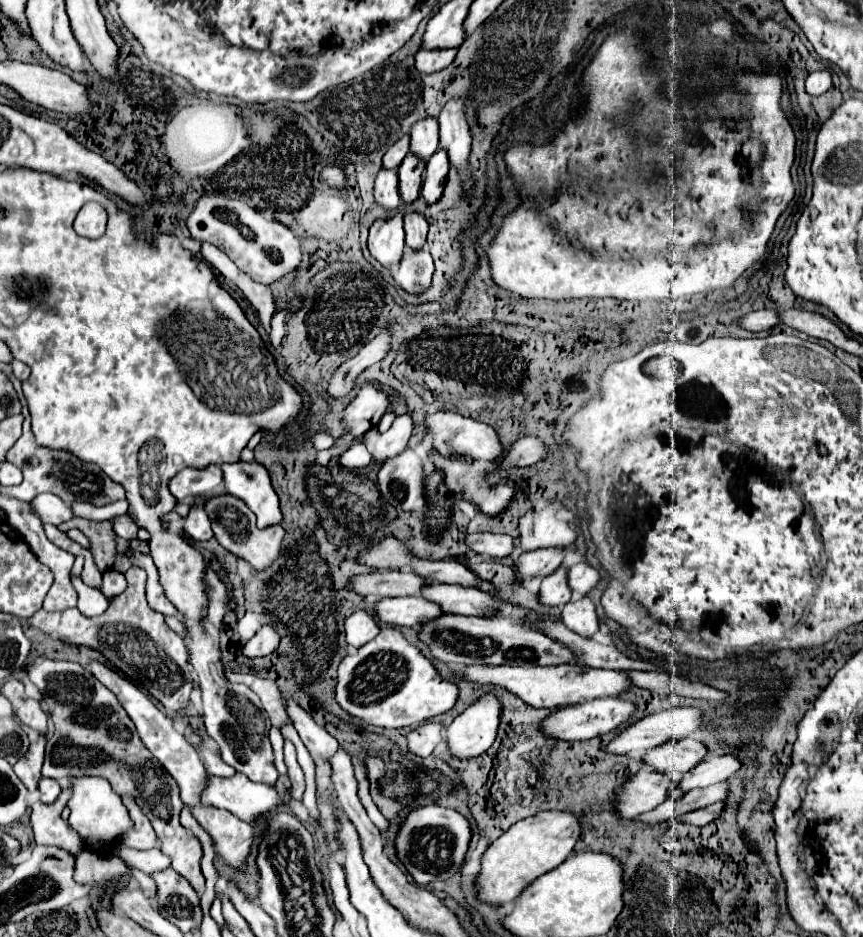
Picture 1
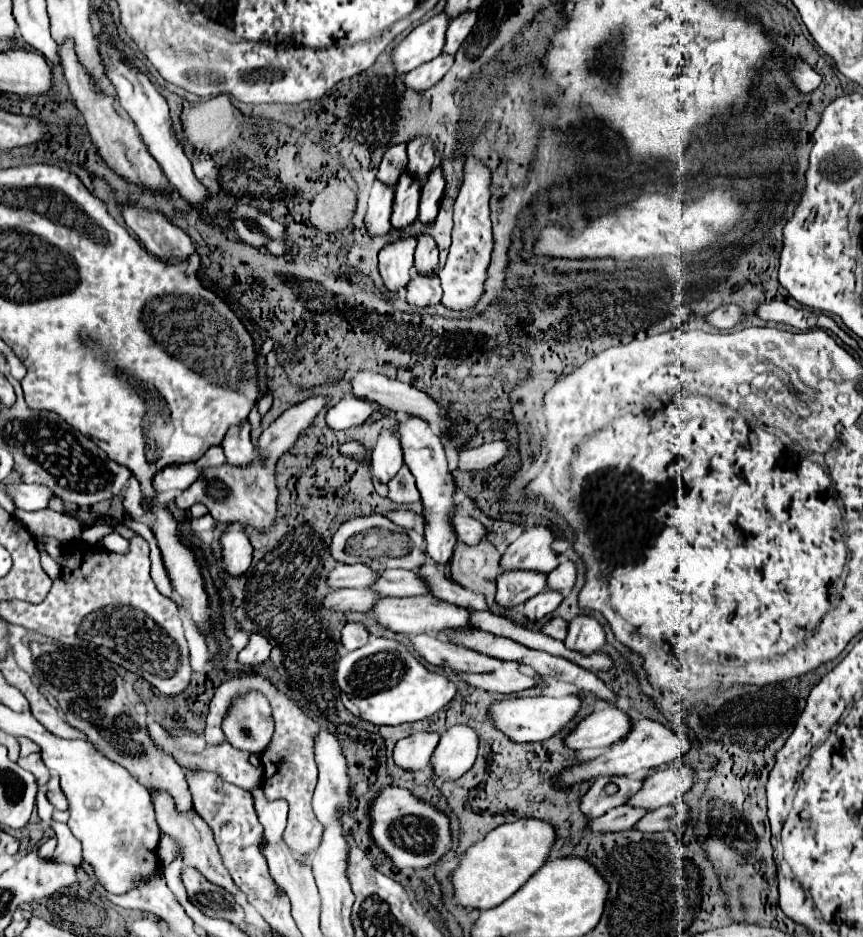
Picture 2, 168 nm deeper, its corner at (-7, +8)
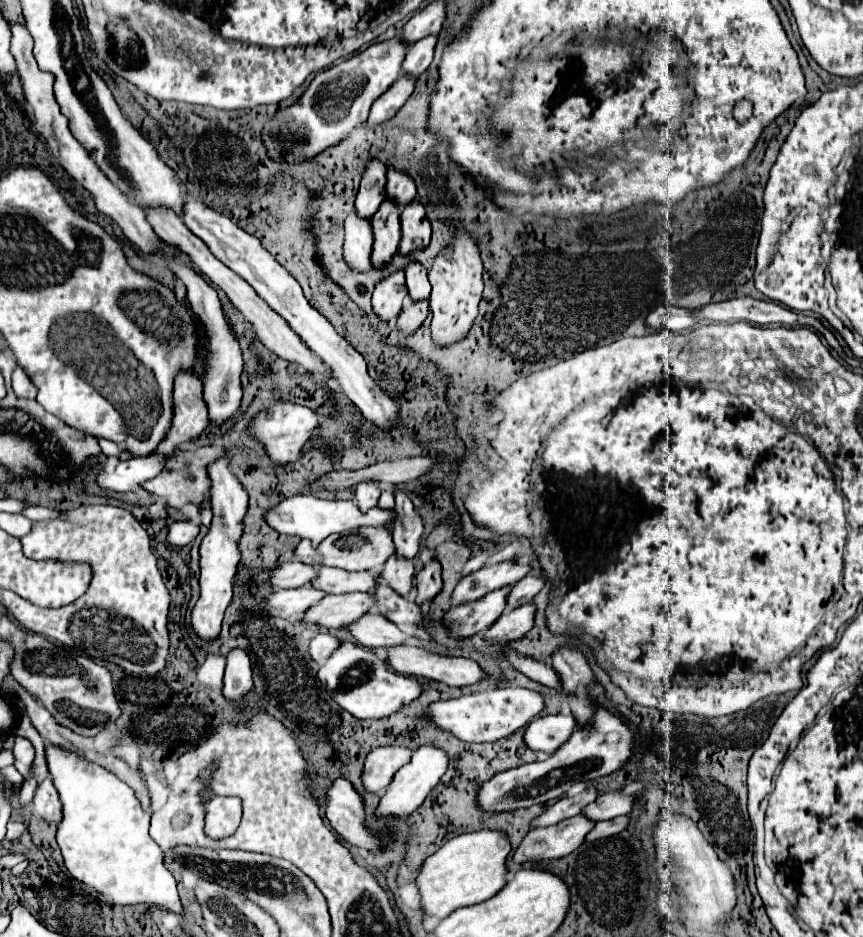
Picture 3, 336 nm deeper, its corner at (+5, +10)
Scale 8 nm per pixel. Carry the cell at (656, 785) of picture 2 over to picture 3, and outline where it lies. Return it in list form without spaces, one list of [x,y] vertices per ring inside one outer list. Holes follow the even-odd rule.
[[[620,791],[604,793],[590,805],[586,805],[580,815],[588,817],[590,821],[604,821],[604,819],[614,819],[618,815],[628,815],[632,809],[634,799],[628,795],[622,795]]]

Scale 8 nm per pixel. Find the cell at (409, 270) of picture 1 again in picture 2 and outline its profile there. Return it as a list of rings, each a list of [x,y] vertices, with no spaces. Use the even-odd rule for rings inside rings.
[[[424,275],[412,277],[412,283],[406,287],[406,301],[414,307],[426,307],[432,303],[438,303],[442,299],[442,287],[438,275],[432,275],[432,279],[424,279]]]

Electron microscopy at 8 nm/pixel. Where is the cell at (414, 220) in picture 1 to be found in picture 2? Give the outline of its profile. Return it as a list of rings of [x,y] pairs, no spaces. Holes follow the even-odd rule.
[[[424,233],[418,235],[416,241],[418,241],[416,257],[414,257],[416,269],[422,275],[430,275],[430,273],[434,273],[434,269],[438,265],[438,247],[436,247],[436,241],[430,235],[424,235]]]

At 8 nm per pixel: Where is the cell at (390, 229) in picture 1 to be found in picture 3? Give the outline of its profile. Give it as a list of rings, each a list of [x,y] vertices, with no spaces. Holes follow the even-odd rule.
[[[396,271],[380,281],[372,295],[372,309],[380,321],[394,321],[400,315],[402,301],[408,295],[404,271]]]

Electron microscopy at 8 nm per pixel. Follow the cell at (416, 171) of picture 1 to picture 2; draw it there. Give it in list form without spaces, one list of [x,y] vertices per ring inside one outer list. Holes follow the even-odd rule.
[[[400,175],[400,183],[396,183],[396,197],[394,197],[394,211],[392,211],[392,217],[390,217],[390,223],[394,229],[402,229],[406,225],[410,225],[416,217],[418,217],[418,199],[420,199],[420,189],[422,189],[422,183],[416,183],[412,177],[406,175]]]

